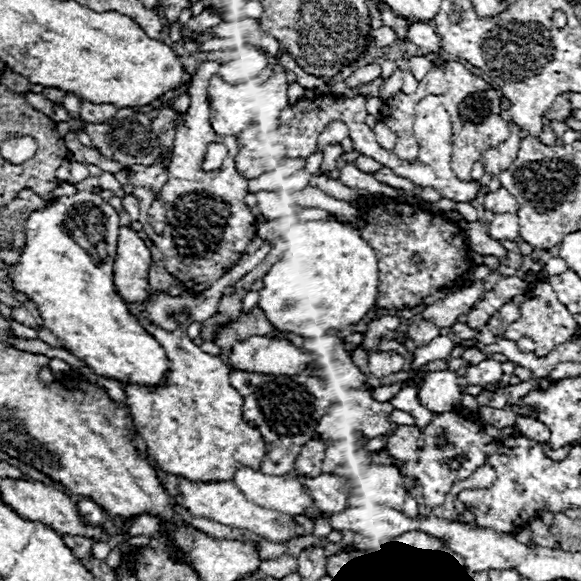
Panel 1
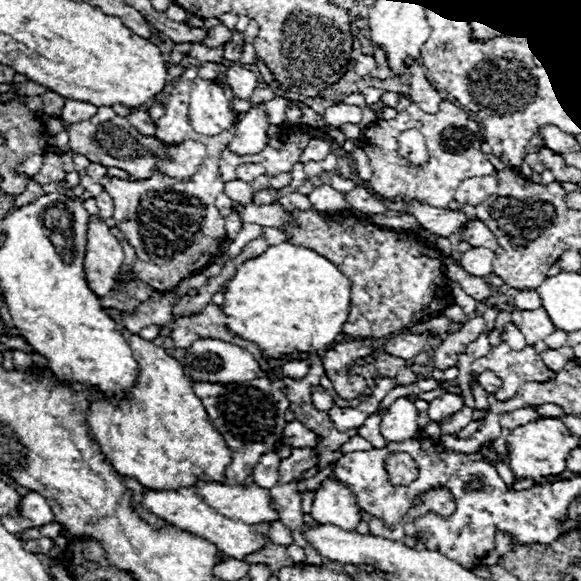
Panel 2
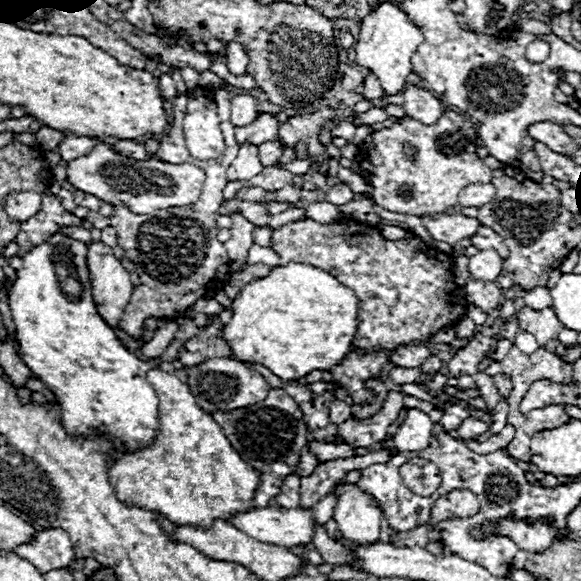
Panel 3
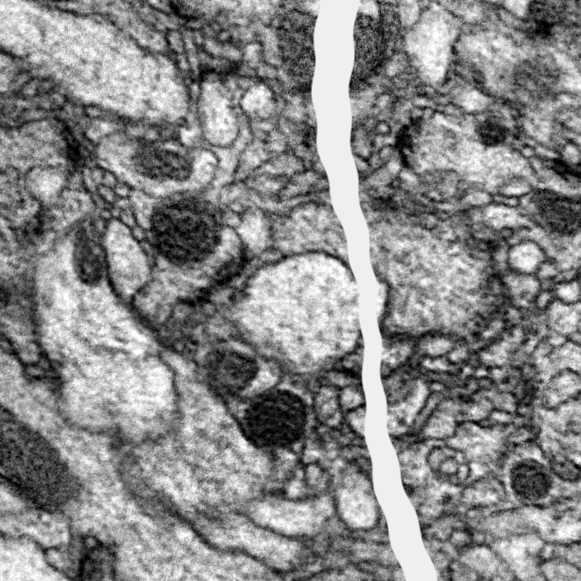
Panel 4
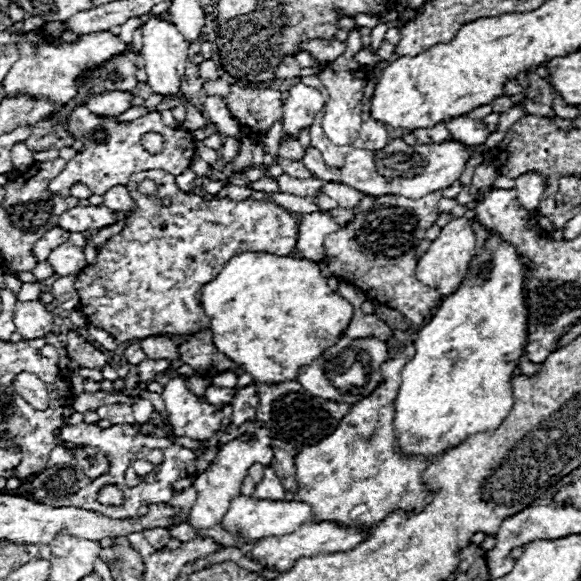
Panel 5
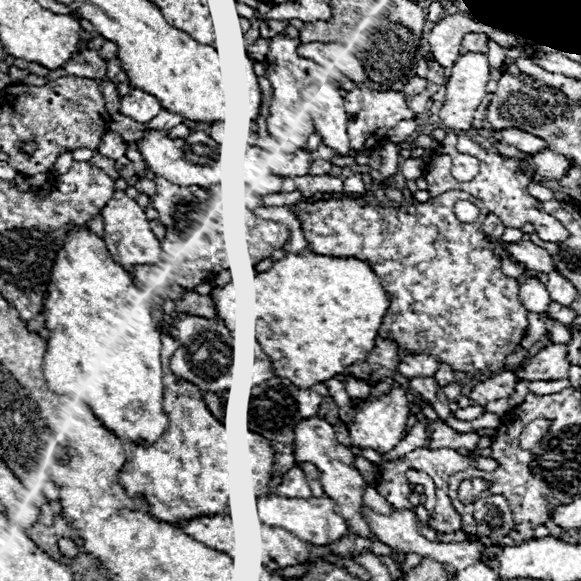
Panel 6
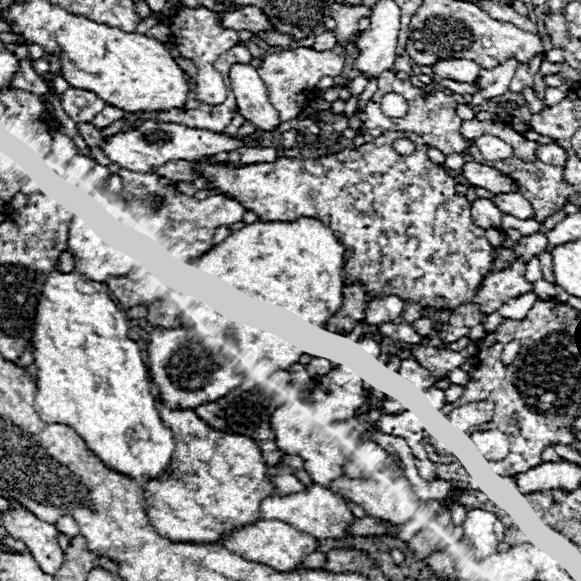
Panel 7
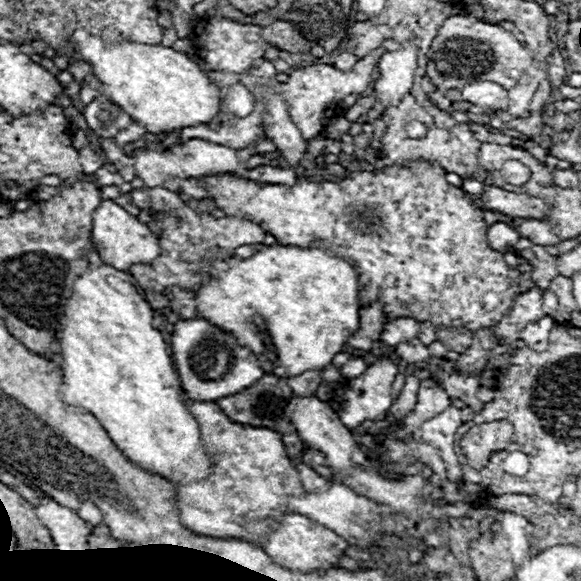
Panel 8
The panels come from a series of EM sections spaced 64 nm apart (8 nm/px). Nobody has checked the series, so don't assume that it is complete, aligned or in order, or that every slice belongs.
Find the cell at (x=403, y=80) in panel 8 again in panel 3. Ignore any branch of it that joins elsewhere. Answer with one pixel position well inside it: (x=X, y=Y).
(x=387, y=40)

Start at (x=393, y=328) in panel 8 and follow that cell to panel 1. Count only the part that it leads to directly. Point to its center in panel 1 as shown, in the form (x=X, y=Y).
(x=443, y=313)

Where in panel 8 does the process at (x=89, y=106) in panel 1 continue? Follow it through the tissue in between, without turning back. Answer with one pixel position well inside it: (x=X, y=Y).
(x=106, y=118)

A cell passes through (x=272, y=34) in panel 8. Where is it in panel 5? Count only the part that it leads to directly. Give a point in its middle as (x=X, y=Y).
(x=326, y=51)

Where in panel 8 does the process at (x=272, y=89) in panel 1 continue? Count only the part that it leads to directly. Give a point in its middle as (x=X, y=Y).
(x=191, y=160)

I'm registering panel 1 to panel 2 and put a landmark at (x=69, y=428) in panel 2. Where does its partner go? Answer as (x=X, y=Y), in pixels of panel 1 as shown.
(x=112, y=433)

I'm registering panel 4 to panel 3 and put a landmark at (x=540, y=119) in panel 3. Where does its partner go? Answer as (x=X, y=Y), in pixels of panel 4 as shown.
(x=579, y=113)

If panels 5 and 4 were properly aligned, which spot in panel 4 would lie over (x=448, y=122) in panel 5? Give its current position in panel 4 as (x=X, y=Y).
(x=124, y=123)

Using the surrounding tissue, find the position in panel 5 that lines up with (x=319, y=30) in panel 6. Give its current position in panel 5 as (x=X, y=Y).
(x=317, y=27)

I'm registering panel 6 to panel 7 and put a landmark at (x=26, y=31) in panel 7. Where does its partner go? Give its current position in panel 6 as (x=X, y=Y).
(x=107, y=23)

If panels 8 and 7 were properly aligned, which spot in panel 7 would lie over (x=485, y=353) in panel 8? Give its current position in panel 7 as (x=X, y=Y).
(x=468, y=331)

